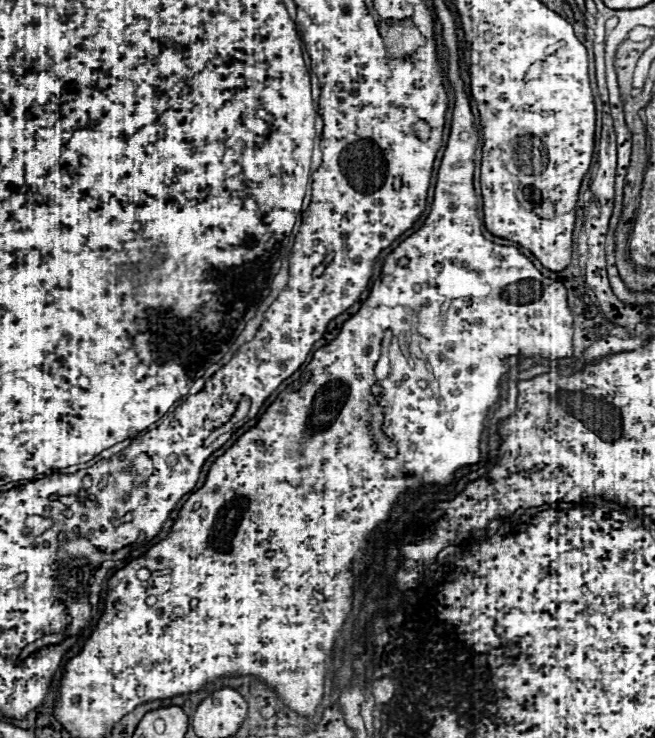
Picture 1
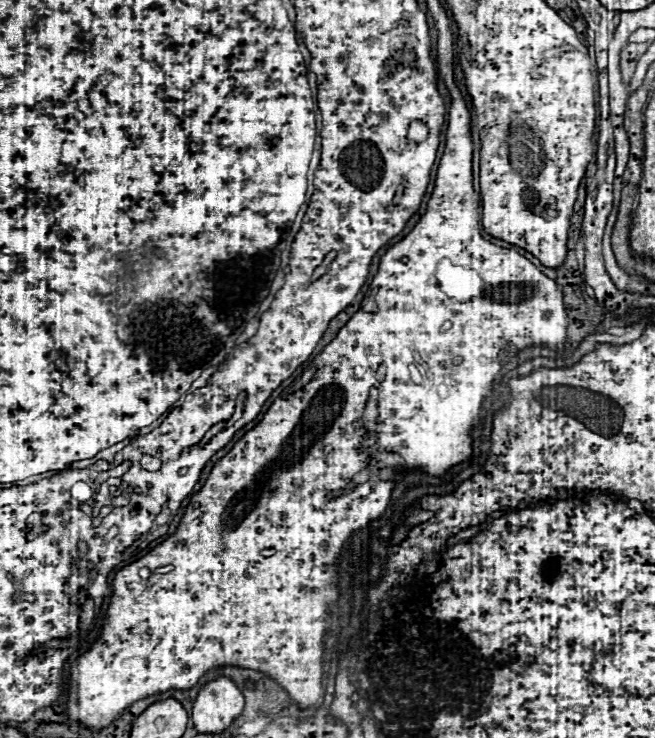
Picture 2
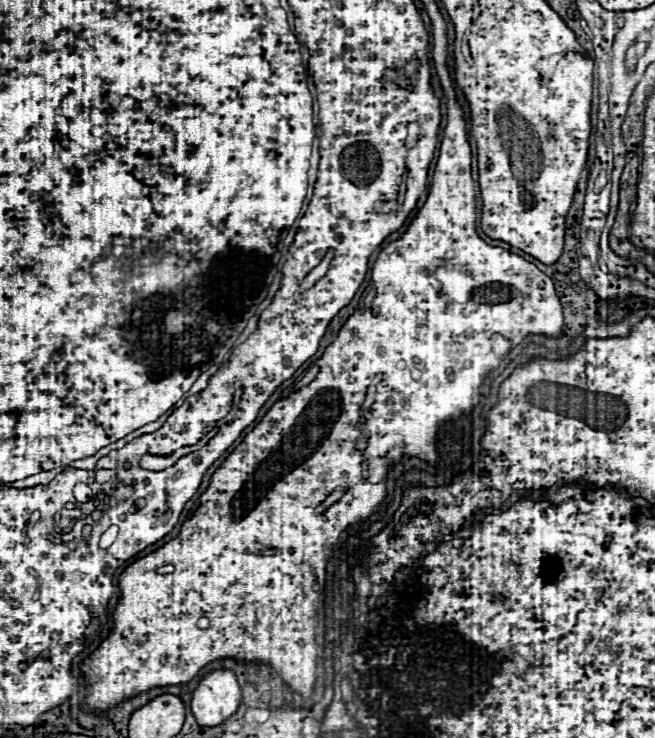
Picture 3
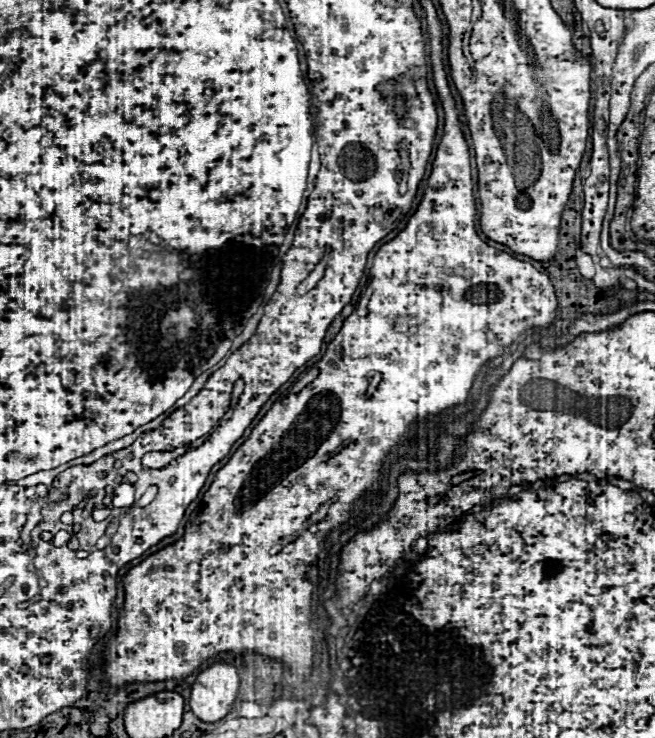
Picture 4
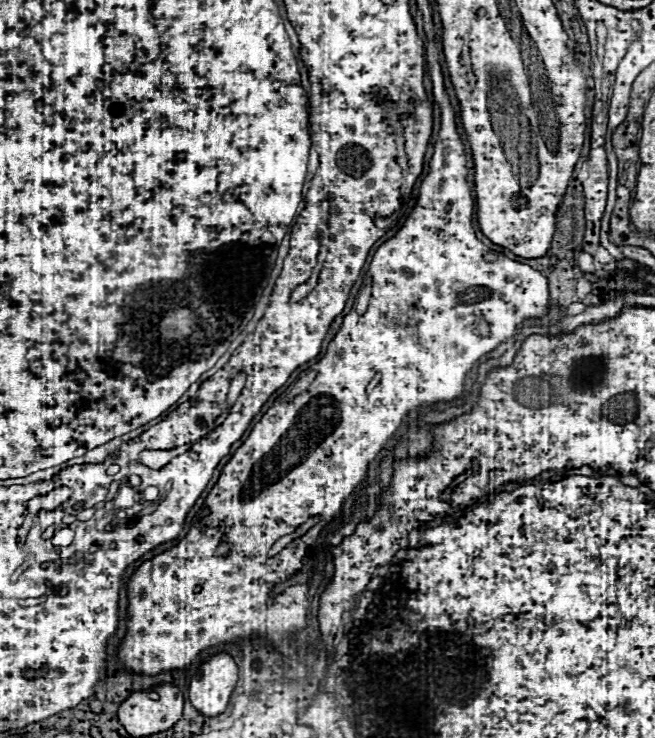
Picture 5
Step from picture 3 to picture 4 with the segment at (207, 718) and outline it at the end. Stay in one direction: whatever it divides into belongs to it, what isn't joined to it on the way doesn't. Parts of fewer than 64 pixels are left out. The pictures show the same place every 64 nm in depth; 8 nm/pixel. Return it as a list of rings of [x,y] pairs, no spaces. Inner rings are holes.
[[[214,662],[202,670],[190,692],[192,712],[204,722],[216,722],[224,718],[238,692],[238,674],[236,668],[228,662]]]

